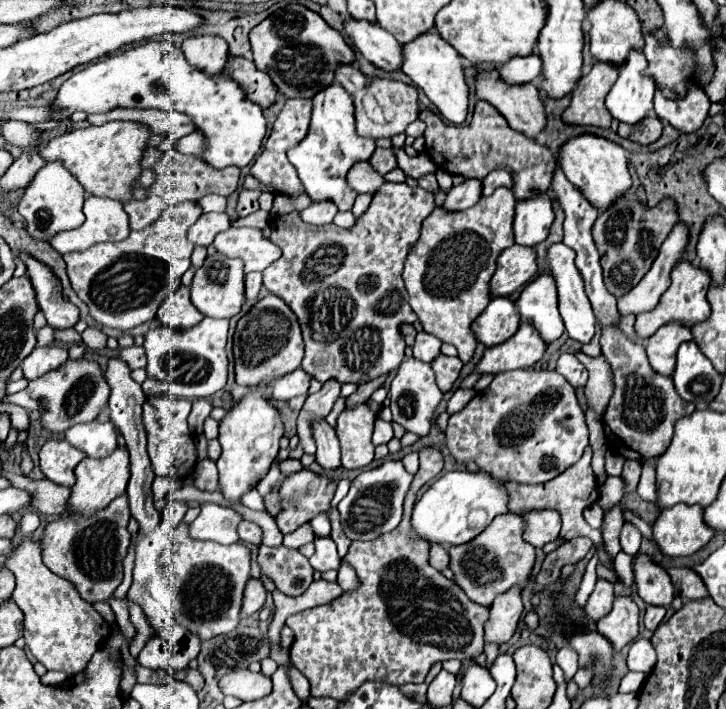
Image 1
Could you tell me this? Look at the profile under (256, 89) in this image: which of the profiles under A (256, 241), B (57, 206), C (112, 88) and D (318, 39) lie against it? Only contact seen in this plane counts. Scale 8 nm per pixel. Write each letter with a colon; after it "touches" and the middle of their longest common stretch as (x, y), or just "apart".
A: apart
B: apart
C: touches (243, 89)
D: touches (267, 75)

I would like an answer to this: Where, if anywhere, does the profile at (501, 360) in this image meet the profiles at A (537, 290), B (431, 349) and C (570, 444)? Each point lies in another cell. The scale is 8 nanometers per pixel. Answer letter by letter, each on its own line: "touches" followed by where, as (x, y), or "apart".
A: touches (537, 331)
B: apart
C: touches (513, 369)

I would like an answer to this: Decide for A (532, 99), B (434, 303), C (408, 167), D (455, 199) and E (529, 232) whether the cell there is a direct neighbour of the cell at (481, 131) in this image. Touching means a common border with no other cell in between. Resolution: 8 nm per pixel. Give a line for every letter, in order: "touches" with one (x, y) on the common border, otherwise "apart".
A: touches (507, 120)
B: touches (513, 195)
C: touches (431, 159)
D: touches (473, 178)
E: touches (532, 195)

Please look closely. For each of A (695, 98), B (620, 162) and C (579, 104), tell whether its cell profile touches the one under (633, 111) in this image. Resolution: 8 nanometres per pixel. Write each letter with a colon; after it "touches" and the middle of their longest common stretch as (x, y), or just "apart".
A: touches (653, 102)
B: apart
C: touches (608, 93)

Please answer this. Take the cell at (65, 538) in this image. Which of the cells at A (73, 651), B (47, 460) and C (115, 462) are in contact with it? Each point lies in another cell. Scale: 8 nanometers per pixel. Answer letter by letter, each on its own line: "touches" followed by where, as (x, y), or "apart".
A: touches (62, 577)
B: apart
C: touches (99, 509)

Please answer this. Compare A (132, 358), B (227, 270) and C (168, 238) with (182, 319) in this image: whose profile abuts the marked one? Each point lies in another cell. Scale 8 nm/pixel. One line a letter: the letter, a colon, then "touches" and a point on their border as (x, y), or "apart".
A: apart
B: touches (193, 303)
C: touches (164, 299)

